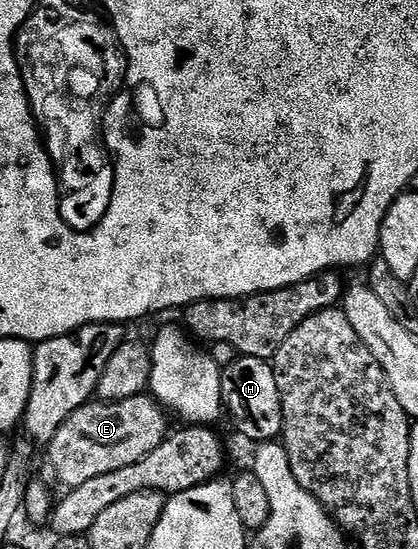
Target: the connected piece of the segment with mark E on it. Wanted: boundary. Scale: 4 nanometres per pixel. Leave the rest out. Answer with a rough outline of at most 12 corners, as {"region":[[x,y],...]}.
{"region":[[146,393],[86,402],[45,454],[74,488],[145,460],[168,411]]}

